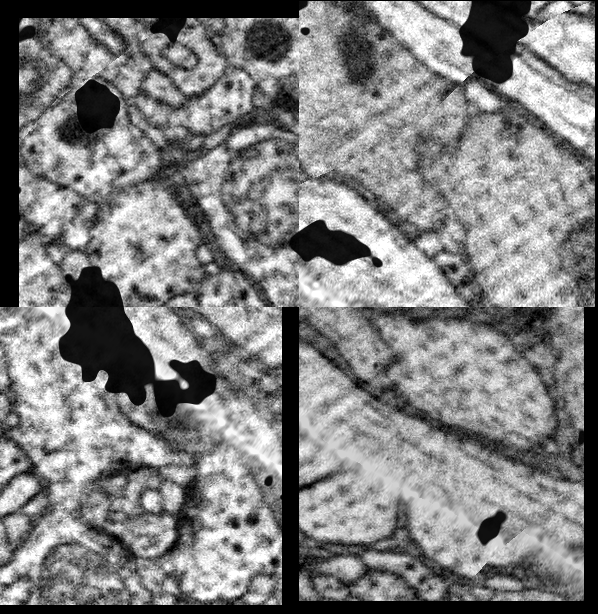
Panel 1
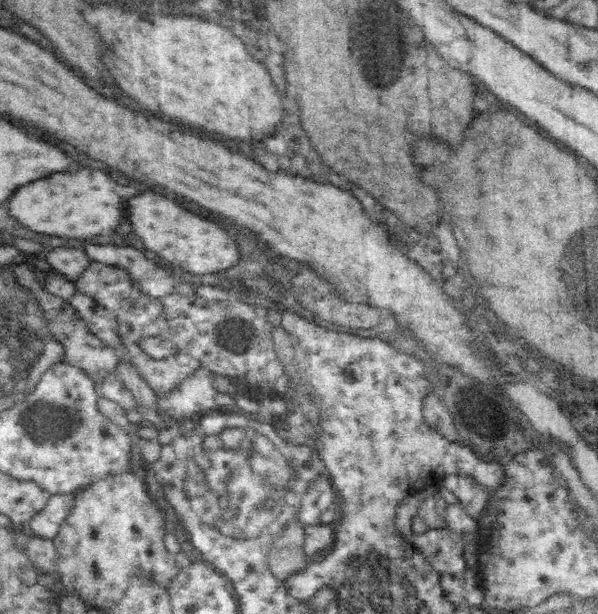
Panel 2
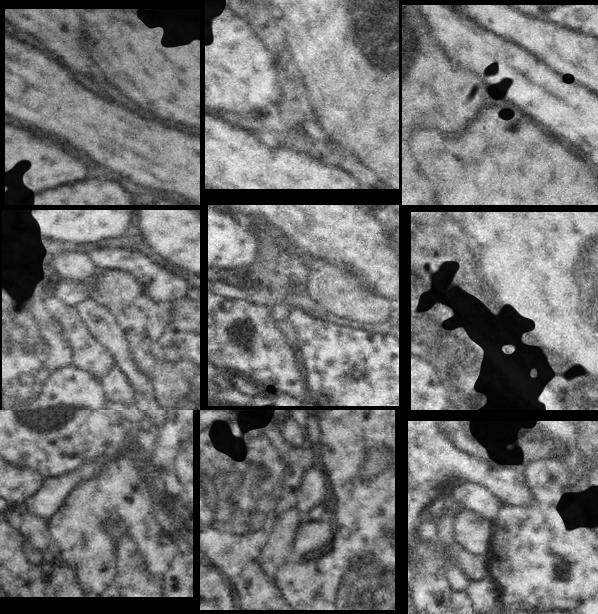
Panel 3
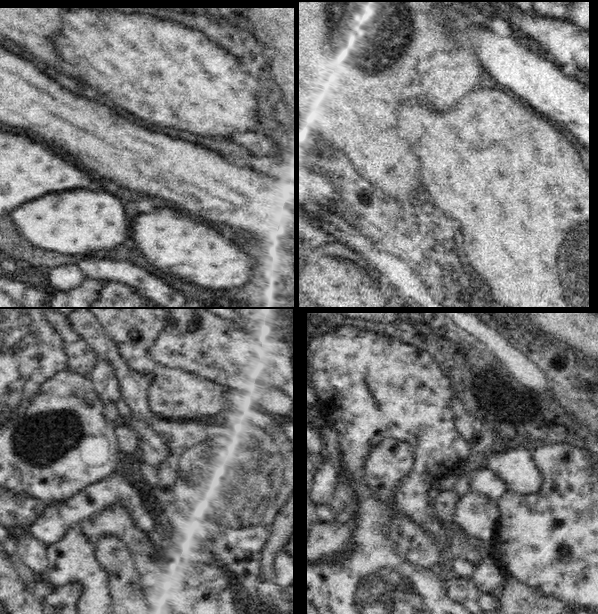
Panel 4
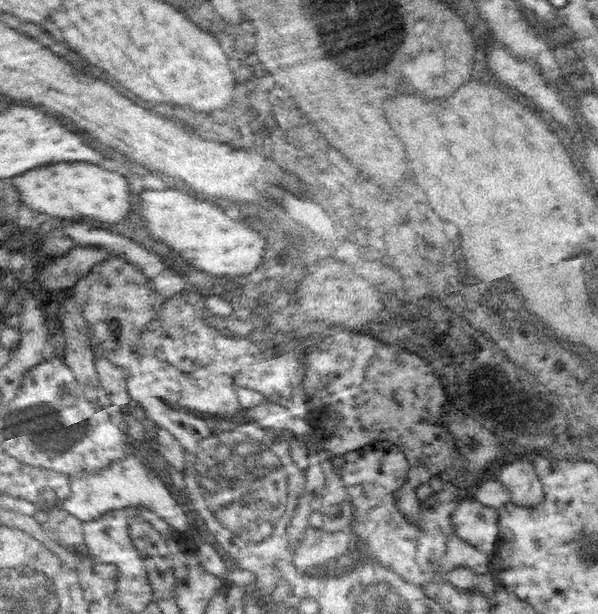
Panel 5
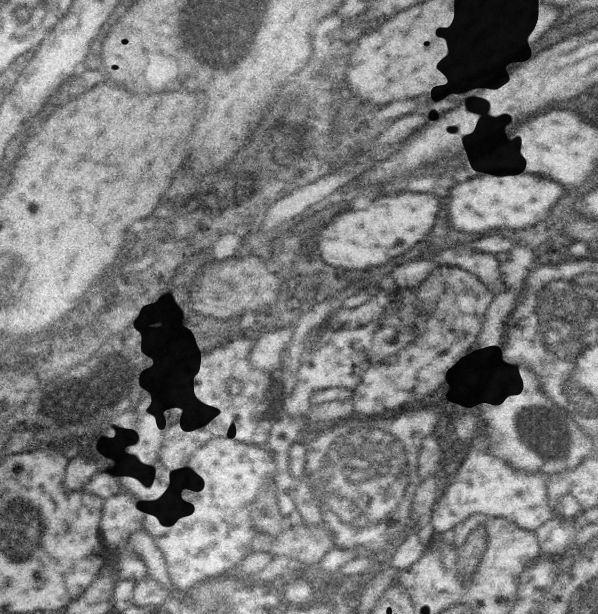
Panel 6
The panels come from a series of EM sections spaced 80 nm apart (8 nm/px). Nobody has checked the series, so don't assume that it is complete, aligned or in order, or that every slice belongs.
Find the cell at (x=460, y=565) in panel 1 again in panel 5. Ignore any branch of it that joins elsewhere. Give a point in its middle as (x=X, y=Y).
(x=204, y=234)

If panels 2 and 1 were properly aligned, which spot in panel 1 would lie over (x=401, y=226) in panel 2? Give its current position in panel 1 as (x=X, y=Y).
(x=400, y=215)

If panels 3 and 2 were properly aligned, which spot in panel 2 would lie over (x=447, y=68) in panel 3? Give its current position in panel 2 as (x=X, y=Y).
(x=444, y=64)

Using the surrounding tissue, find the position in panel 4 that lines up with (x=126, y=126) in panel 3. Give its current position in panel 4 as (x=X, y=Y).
(x=112, y=134)

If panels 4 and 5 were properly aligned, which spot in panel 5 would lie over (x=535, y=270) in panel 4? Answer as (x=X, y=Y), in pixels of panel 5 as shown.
(x=558, y=281)

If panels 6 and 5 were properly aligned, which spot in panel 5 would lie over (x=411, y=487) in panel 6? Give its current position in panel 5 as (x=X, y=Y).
(x=201, y=493)

